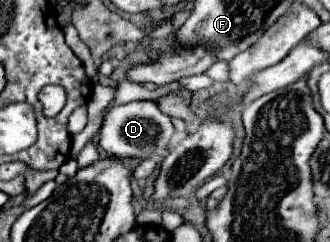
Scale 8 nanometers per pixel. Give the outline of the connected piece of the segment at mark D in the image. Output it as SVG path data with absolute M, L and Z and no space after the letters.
M134 101L114 105L106 113L98 135L98 147L116 159L146 159L152 157L156 151L166 151L170 147L172 135L174 135L172 119L158 109L156 101Z

